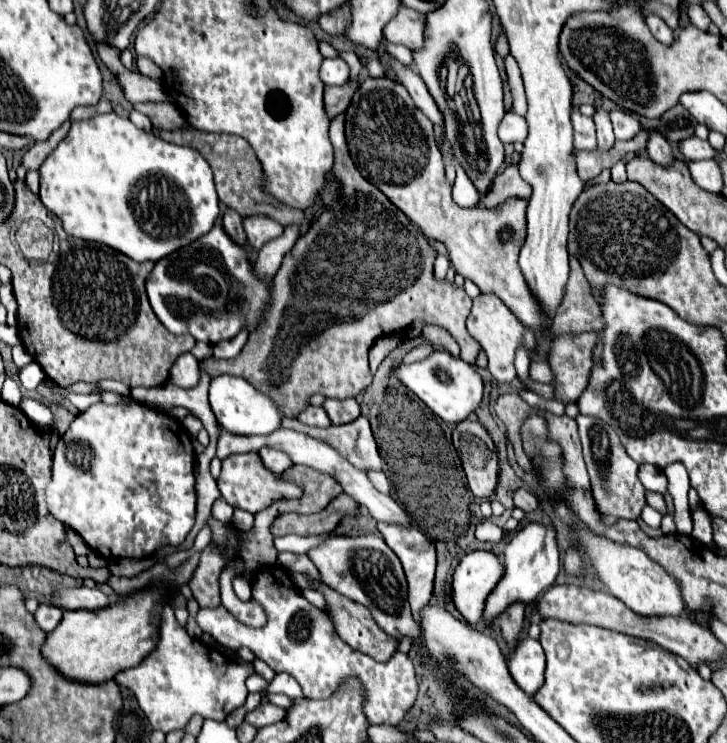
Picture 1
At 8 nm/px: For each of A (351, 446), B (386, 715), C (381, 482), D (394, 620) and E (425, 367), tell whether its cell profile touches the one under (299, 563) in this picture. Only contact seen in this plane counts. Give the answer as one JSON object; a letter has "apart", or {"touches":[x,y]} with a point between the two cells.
{"A":"apart","B":{"touches":[283,569]},"C":"apart","D":{"touches":[315,567]},"E":"apart"}

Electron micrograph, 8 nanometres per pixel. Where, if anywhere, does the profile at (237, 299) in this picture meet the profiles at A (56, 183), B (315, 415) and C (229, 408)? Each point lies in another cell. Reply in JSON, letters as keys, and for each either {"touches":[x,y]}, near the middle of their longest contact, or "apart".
{"A":{"touches":[185,246]},"B":"apart","C":"apart"}

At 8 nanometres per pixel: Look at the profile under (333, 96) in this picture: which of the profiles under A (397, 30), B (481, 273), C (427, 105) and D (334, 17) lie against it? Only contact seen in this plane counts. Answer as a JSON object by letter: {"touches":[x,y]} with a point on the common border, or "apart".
{"A":"apart","B":{"touches":[353,96]},"C":"apart","D":"apart"}

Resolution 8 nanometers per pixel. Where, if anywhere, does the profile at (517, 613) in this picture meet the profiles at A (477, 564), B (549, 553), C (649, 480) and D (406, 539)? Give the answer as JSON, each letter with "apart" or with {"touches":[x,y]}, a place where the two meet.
{"A":"apart","B":{"touches":[507,606]},"C":"apart","D":"apart"}

